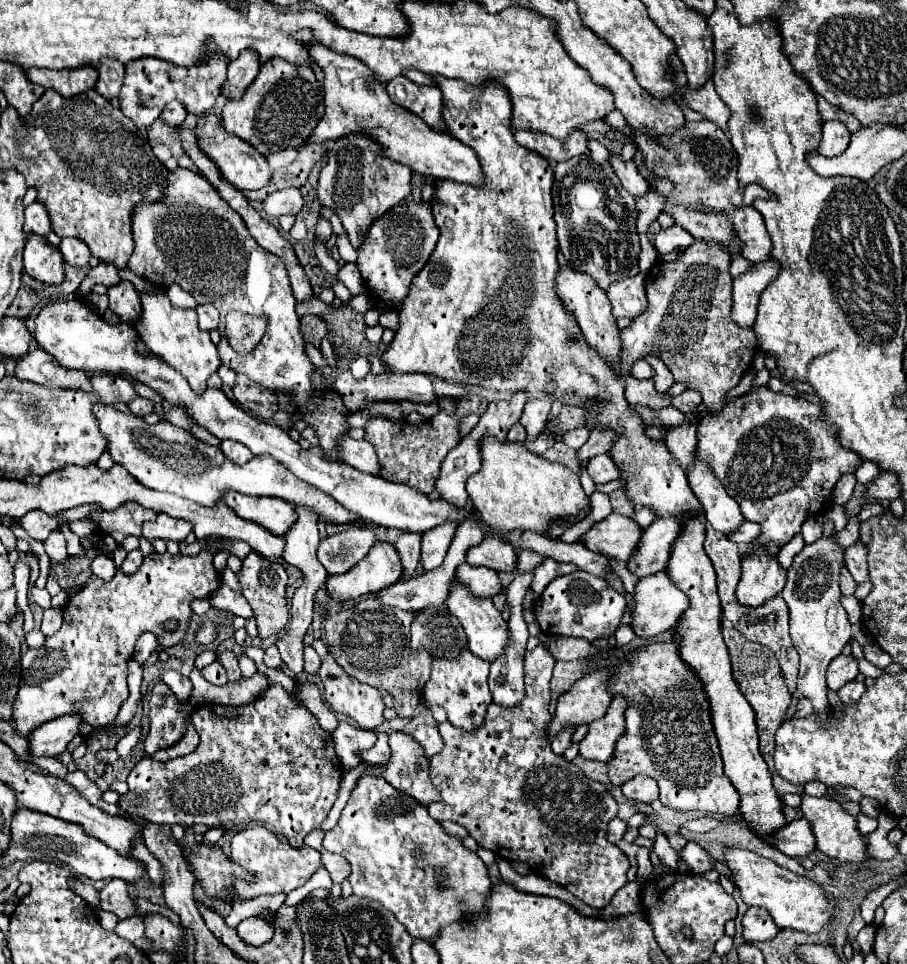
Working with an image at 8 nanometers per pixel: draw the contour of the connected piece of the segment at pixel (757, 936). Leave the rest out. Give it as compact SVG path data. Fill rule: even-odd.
M749 907L743 917L743 937L745 943L769 941L779 933L779 927L763 907Z

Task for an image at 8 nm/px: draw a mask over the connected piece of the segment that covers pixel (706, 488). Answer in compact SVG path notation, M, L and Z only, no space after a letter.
M693 461L687 471L687 479L693 493L701 501L705 517L713 529L729 535L745 523L737 501L727 495L727 491L713 477L707 465L701 465L701 461Z

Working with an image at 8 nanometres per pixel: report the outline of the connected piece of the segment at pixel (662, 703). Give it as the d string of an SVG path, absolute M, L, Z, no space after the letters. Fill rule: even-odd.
M651 641L645 647L637 647L615 663L603 665L609 669L607 687L613 695L623 695L627 701L625 733L617 739L613 759L607 761L607 775L613 787L625 785L637 775L647 775L659 785L659 801L675 811L713 811L723 815L735 815L739 809L739 795L733 783L723 773L723 761L719 743L713 731L711 705L697 673L681 659L679 641Z

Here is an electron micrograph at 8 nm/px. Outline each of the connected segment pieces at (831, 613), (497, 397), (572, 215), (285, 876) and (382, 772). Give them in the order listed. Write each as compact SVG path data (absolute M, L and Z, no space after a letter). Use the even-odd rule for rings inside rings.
M837 533L821 535L815 543L805 545L793 559L793 565L787 571L787 583L781 593L789 607L789 631L793 645L801 657L801 669L797 679L797 689L811 699L813 709L819 717L829 715L829 703L827 703L827 683L825 683L825 671L827 665L841 655L845 643L854 638L863 647L870 637L864 627L852 624L847 617L847 611L841 605L841 589L839 589L839 577L841 569L845 567L843 559L845 551L837 541Z
M474 386L471 388L471 392L455 397L457 403L457 409L453 415L449 413L437 413L435 417L427 419L423 423L423 427L413 427L405 421L399 423L399 429L397 429L397 421L389 421L385 417L373 417L365 431L365 439L371 441L377 449L377 455L379 455L379 461L383 465L383 475L381 477L387 477L395 483L403 483L403 485L409 485L421 493L431 493L435 489L435 481L439 477L439 467L441 467L441 461L443 457L455 449L461 441L461 419L465 415L477 414L481 416L489 403L497 403L497 401L509 401L512 393L505 392L493 392L483 390L482 387Z
M591 139L587 155L557 163L553 205L559 249L573 271L591 275L607 291L611 283L625 279L629 269L637 267L641 243L635 197L621 187L611 165L611 153L603 143Z
M251 825L241 829L231 841L231 861L245 867L251 875L253 875L253 883L243 881L239 877L235 877L235 885L233 891L237 895L239 901L247 901L253 899L257 895L263 893L289 893L301 885L305 885L307 879L311 879L311 875L323 867L321 861L321 853L317 849L311 847L291 847L289 843L281 841L273 831L269 831L263 825Z
M393 731L393 733L389 735L389 745L391 745L391 751L393 751L391 761L385 763L385 765L379 765L379 767L377 767L377 765L371 765L371 767L363 773L363 777L365 777L365 775L383 777L389 785L393 785L395 789L399 789L399 791L403 791L403 793L415 797L415 799L417 799L419 803L423 803L423 805L429 805L431 801L439 799L439 791L435 789L435 785L433 785L433 781L431 781L431 773L429 773L429 757L425 755L423 747L415 741L415 737L413 737L413 735L407 735L407 733L403 733L403 731Z

